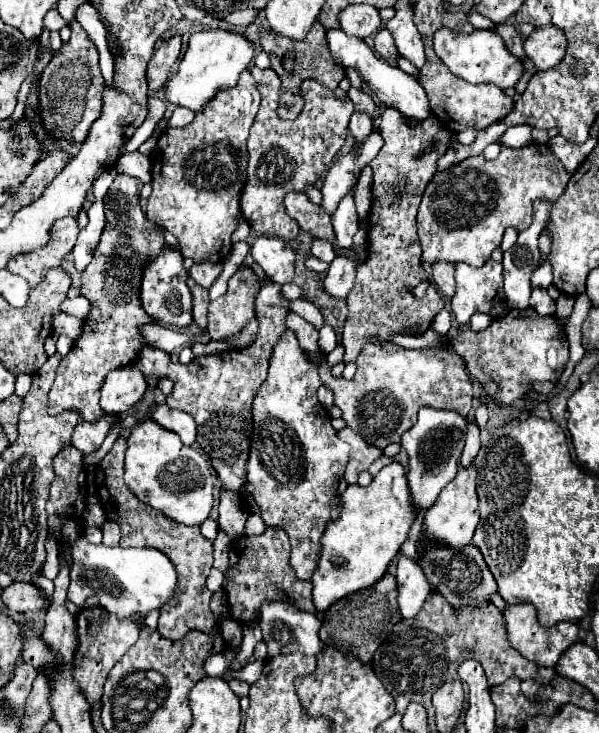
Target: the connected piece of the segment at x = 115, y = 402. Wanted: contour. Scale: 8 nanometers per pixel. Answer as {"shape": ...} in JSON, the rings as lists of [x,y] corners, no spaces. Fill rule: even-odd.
{"shape":[[[135,364],[111,370],[101,388],[101,408],[111,414],[123,414],[145,394],[147,380]]]}

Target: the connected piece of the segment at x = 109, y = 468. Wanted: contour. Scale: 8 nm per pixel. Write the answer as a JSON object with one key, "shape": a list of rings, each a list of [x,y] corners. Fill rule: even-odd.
{"shape":[[[119,436],[113,444],[113,448],[107,452],[107,456],[97,466],[97,478],[99,478],[99,496],[101,504],[107,510],[107,518],[117,522],[121,528],[121,546],[153,546],[159,548],[163,554],[169,556],[169,560],[175,564],[179,572],[179,592],[177,600],[169,602],[169,606],[161,608],[159,616],[159,632],[169,640],[179,640],[191,630],[201,630],[207,634],[219,632],[219,620],[209,610],[211,592],[205,586],[207,574],[213,566],[213,544],[201,534],[199,526],[181,526],[179,522],[173,522],[171,518],[165,518],[161,512],[153,510],[151,506],[145,506],[139,502],[125,486],[123,482],[123,460],[125,460],[125,448],[127,438]]]}

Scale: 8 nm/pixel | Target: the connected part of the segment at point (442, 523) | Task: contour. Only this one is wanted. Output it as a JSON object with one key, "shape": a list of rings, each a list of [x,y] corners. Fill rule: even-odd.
{"shape":[[[471,462],[469,466],[459,466],[459,472],[453,478],[453,482],[449,482],[449,486],[445,486],[445,490],[441,490],[441,494],[437,496],[437,502],[425,512],[425,520],[423,520],[425,536],[431,542],[441,542],[441,544],[447,544],[451,548],[467,546],[471,542],[473,532],[475,532],[477,522],[479,522],[477,506],[479,506],[477,466]]]}

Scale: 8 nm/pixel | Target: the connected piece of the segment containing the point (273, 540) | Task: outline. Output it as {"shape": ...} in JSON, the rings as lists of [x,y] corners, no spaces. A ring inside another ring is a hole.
{"shape":[[[273,526],[267,528],[259,536],[241,536],[233,542],[229,552],[229,568],[225,572],[223,590],[227,594],[227,604],[231,618],[237,620],[241,626],[251,622],[259,622],[261,604],[265,602],[279,602],[279,600],[299,600],[303,598],[303,610],[321,616],[313,606],[313,584],[307,580],[299,580],[289,566],[289,536],[285,530]]]}

